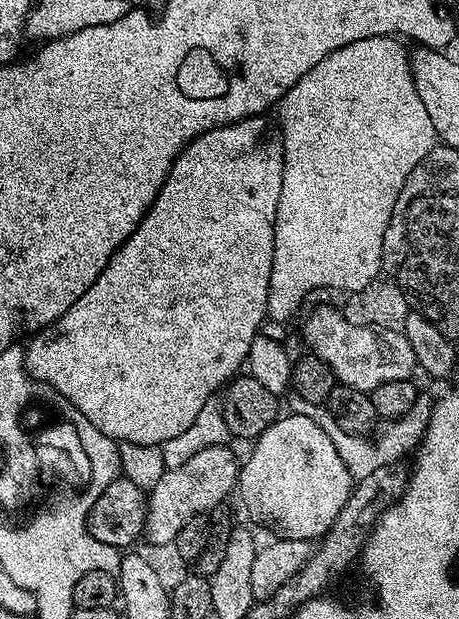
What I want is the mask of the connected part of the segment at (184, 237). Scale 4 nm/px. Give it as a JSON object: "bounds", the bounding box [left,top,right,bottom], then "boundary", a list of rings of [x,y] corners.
{"bounds":[24,116,282,446],"boundary":[[[249,116],[249,117],[248,117],[248,119],[247,119],[247,121],[246,121],[246,122],[241,122],[241,123],[239,123],[239,124],[228,124],[228,125],[227,125],[227,126],[226,126],[226,127],[222,127],[222,128],[218,128],[218,129],[216,129],[216,131],[215,131],[215,132],[207,132],[207,133],[206,133],[206,134],[205,134],[205,135],[202,135],[202,136],[200,136],[200,138],[199,138],[199,139],[198,139],[198,140],[195,140],[195,141],[193,141],[193,142],[192,142],[192,143],[191,143],[191,144],[189,144],[189,145],[188,145],[188,147],[187,147],[187,148],[186,148],[186,149],[185,149],[185,150],[184,150],[184,151],[183,151],[183,152],[181,152],[181,153],[180,153],[180,157],[179,157],[179,159],[177,159],[177,160],[176,160],[176,164],[175,164],[175,166],[173,166],[173,168],[172,168],[172,170],[171,170],[171,173],[170,173],[170,174],[169,174],[169,176],[168,176],[168,181],[166,181],[166,182],[165,182],[165,183],[164,183],[164,184],[163,184],[163,186],[161,186],[161,188],[160,188],[160,193],[159,193],[159,194],[157,194],[157,196],[156,196],[156,200],[155,200],[155,202],[154,202],[154,203],[153,203],[153,204],[152,204],[152,207],[151,207],[151,208],[150,208],[150,209],[149,209],[149,211],[148,211],[148,213],[147,213],[147,215],[146,215],[146,216],[145,216],[145,217],[144,217],[144,221],[143,221],[143,223],[141,223],[141,224],[139,224],[139,226],[137,226],[137,227],[136,227],[136,230],[135,230],[135,232],[133,232],[133,234],[132,234],[132,236],[131,236],[131,238],[130,238],[130,239],[129,239],[129,240],[127,240],[127,242],[125,242],[125,243],[124,243],[124,244],[123,244],[123,246],[121,246],[121,248],[119,248],[119,249],[118,249],[118,250],[117,250],[117,252],[116,252],[116,253],[115,253],[115,255],[113,255],[113,256],[112,256],[112,261],[111,261],[111,263],[109,263],[109,264],[108,264],[108,265],[107,265],[107,267],[105,267],[105,268],[104,268],[104,270],[103,270],[103,272],[102,272],[102,274],[101,274],[101,275],[100,275],[100,277],[98,277],[98,279],[96,279],[96,281],[95,281],[95,282],[94,282],[94,283],[93,283],[93,284],[92,284],[92,285],[91,285],[91,286],[90,286],[90,290],[86,290],[86,294],[82,294],[82,298],[78,298],[78,302],[74,302],[74,306],[73,306],[73,307],[72,307],[72,308],[71,308],[71,309],[70,309],[70,311],[69,311],[69,312],[67,312],[67,313],[66,313],[66,314],[62,314],[62,315],[61,315],[61,316],[59,316],[59,317],[58,317],[58,318],[57,318],[57,320],[56,320],[56,323],[55,323],[55,324],[53,324],[53,325],[51,325],[51,327],[49,327],[49,328],[48,328],[48,329],[47,329],[47,330],[44,330],[44,331],[41,331],[41,332],[40,332],[40,333],[39,333],[39,335],[40,335],[40,337],[38,337],[38,338],[37,338],[37,340],[36,340],[36,341],[34,341],[34,342],[33,342],[33,344],[32,344],[32,345],[30,345],[30,346],[29,346],[29,345],[27,345],[27,348],[26,348],[26,355],[25,355],[25,358],[24,358],[24,367],[25,367],[25,368],[27,368],[27,369],[28,369],[28,375],[29,375],[29,377],[31,377],[31,379],[32,379],[32,380],[33,380],[33,381],[36,381],[36,382],[39,382],[39,383],[40,383],[40,384],[41,384],[41,385],[44,385],[44,386],[46,386],[46,384],[49,384],[49,386],[50,386],[50,387],[52,387],[52,388],[53,388],[53,390],[54,390],[54,391],[56,391],[56,392],[57,392],[57,394],[58,394],[58,395],[60,395],[60,396],[61,396],[61,398],[62,398],[62,399],[64,399],[64,400],[69,400],[69,401],[68,401],[68,402],[67,402],[67,403],[68,403],[68,404],[69,404],[69,405],[71,405],[71,407],[74,407],[74,408],[77,408],[77,409],[78,409],[78,410],[80,410],[80,411],[81,411],[81,412],[82,412],[82,414],[84,414],[84,415],[85,415],[85,416],[86,416],[86,418],[87,418],[87,419],[88,419],[88,421],[90,421],[90,423],[92,423],[92,424],[93,424],[93,425],[94,425],[94,426],[98,426],[98,430],[102,430],[102,434],[106,434],[106,435],[107,435],[107,436],[108,436],[108,437],[110,437],[110,438],[111,438],[111,439],[112,439],[112,441],[114,441],[114,442],[123,442],[123,443],[126,443],[126,444],[141,444],[141,445],[142,445],[142,446],[163,446],[163,445],[165,445],[165,444],[167,444],[167,443],[168,443],[168,440],[170,440],[170,439],[172,439],[172,438],[178,438],[178,434],[182,434],[182,430],[186,430],[186,429],[187,429],[187,428],[188,428],[188,427],[190,427],[190,426],[191,426],[191,425],[192,425],[192,423],[193,423],[193,422],[194,422],[194,418],[198,418],[198,414],[199,414],[199,413],[200,413],[200,412],[201,412],[201,410],[202,410],[202,409],[203,409],[203,408],[206,408],[206,407],[209,407],[209,404],[210,404],[210,401],[211,401],[211,400],[208,400],[208,399],[210,399],[210,398],[211,398],[211,396],[212,396],[212,395],[214,395],[214,394],[215,394],[215,392],[216,392],[216,391],[217,391],[217,392],[216,392],[216,395],[217,395],[217,393],[219,393],[219,392],[220,392],[220,391],[221,391],[221,389],[223,389],[223,388],[224,388],[224,387],[225,387],[225,385],[227,385],[227,384],[228,384],[228,383],[229,383],[229,381],[231,381],[231,380],[232,380],[232,379],[233,379],[233,377],[235,377],[235,376],[236,376],[236,375],[237,375],[237,373],[239,373],[239,372],[240,372],[240,371],[241,371],[241,369],[243,369],[243,368],[244,368],[244,367],[245,367],[245,364],[246,364],[246,361],[247,361],[247,360],[248,360],[248,359],[249,359],[249,353],[250,353],[250,351],[251,351],[251,350],[252,350],[252,347],[253,347],[253,345],[255,345],[255,344],[256,344],[256,343],[257,343],[257,340],[258,340],[258,337],[259,337],[259,336],[260,336],[260,335],[261,335],[261,332],[260,332],[260,323],[262,323],[262,322],[263,322],[263,320],[266,320],[266,317],[267,317],[267,316],[268,316],[268,291],[269,291],[269,290],[270,290],[270,270],[271,270],[271,269],[272,269],[272,259],[273,259],[273,258],[274,258],[274,238],[273,238],[273,237],[272,237],[272,221],[273,221],[273,219],[274,219],[274,214],[275,214],[275,213],[276,213],[276,211],[277,211],[277,210],[278,210],[278,198],[279,198],[279,197],[280,197],[280,173],[281,173],[281,171],[282,171],[282,144],[281,144],[281,141],[280,141],[280,140],[279,140],[279,139],[276,139],[276,138],[274,138],[274,136],[273,136],[273,140],[272,140],[272,136],[271,136],[271,134],[270,134],[270,133],[268,133],[268,132],[264,132],[264,122],[266,122],[266,120],[265,120],[265,117],[264,117],[264,116]]]}

